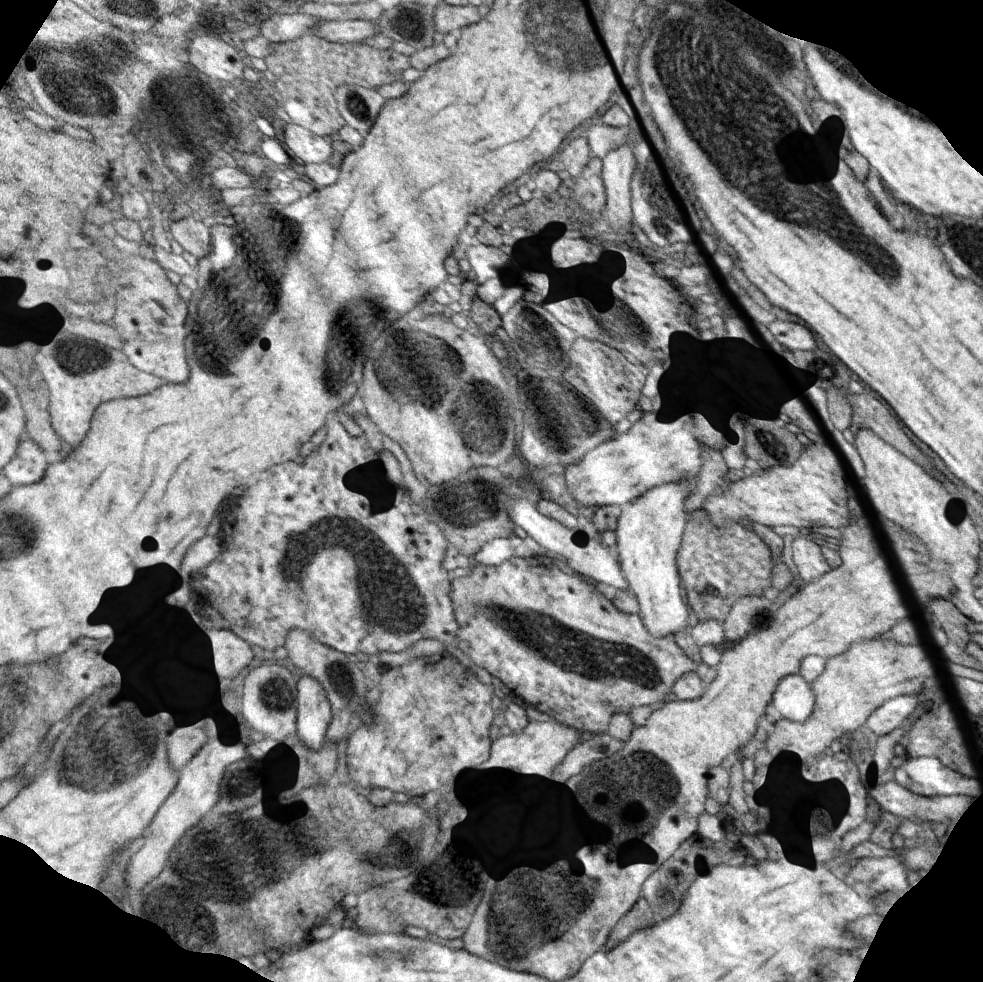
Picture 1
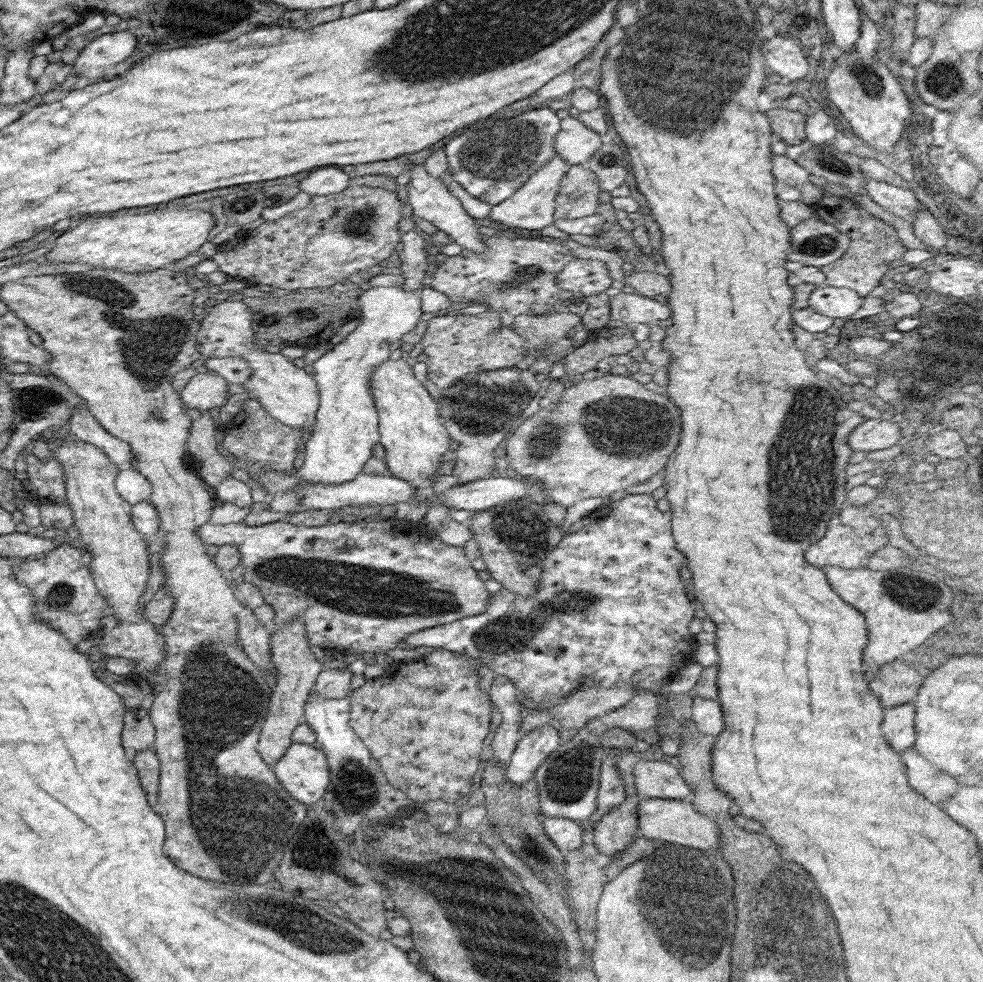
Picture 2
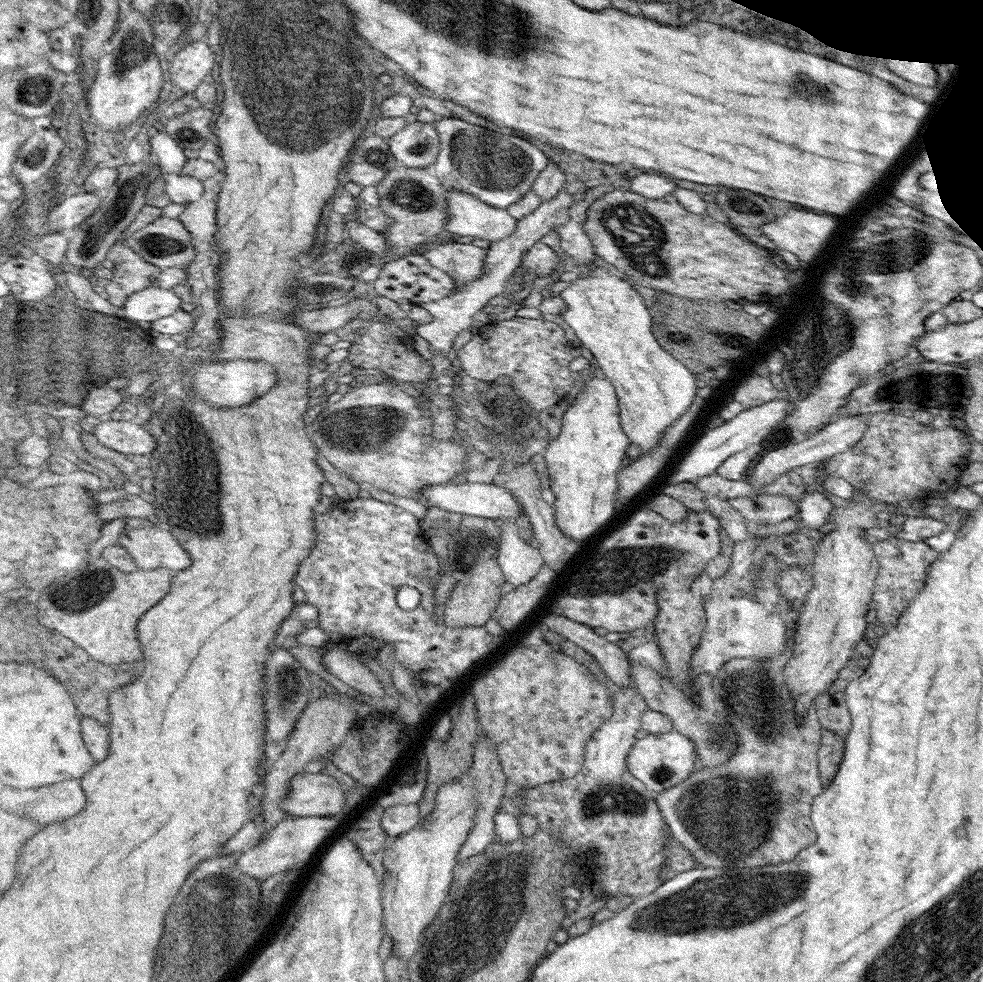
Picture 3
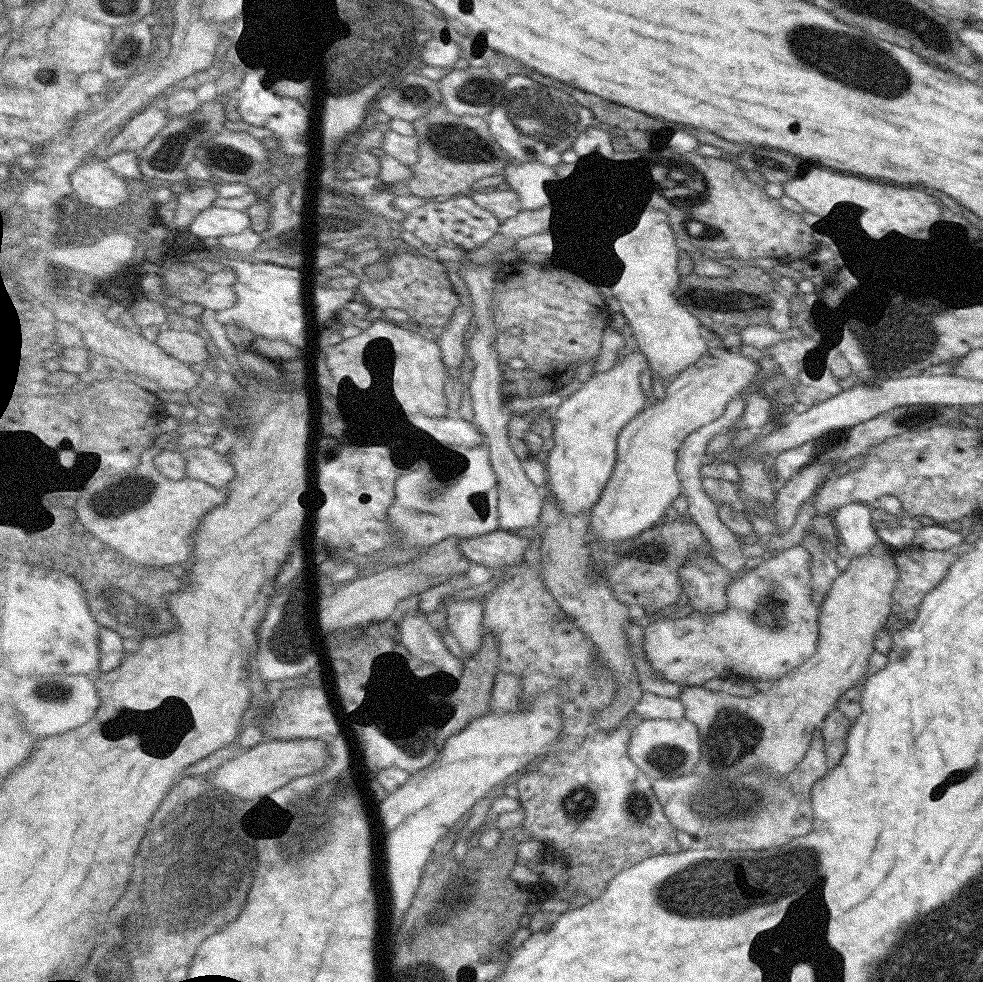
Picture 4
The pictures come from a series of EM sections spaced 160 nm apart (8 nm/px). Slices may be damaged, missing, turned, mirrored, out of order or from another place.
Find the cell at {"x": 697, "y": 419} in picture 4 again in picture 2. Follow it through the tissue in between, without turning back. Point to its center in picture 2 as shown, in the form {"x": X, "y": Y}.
{"x": 287, "y": 393}

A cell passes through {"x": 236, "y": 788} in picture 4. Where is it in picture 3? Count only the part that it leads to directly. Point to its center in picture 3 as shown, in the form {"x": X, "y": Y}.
{"x": 298, "y": 839}

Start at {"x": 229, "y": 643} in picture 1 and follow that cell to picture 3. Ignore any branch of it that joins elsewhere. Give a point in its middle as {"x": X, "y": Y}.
{"x": 310, "y": 795}

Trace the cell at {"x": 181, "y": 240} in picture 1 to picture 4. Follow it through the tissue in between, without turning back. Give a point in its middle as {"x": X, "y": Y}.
{"x": 189, "y": 349}

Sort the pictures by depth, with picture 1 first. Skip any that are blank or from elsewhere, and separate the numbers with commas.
1, 2, 3, 4

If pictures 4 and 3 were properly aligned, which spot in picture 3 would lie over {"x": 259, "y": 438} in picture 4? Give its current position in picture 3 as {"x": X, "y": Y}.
{"x": 213, "y": 520}

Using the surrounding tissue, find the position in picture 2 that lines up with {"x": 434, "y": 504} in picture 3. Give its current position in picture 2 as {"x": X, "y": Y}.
{"x": 560, "y": 494}

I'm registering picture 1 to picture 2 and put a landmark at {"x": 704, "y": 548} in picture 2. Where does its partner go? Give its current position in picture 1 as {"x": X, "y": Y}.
{"x": 284, "y": 424}

